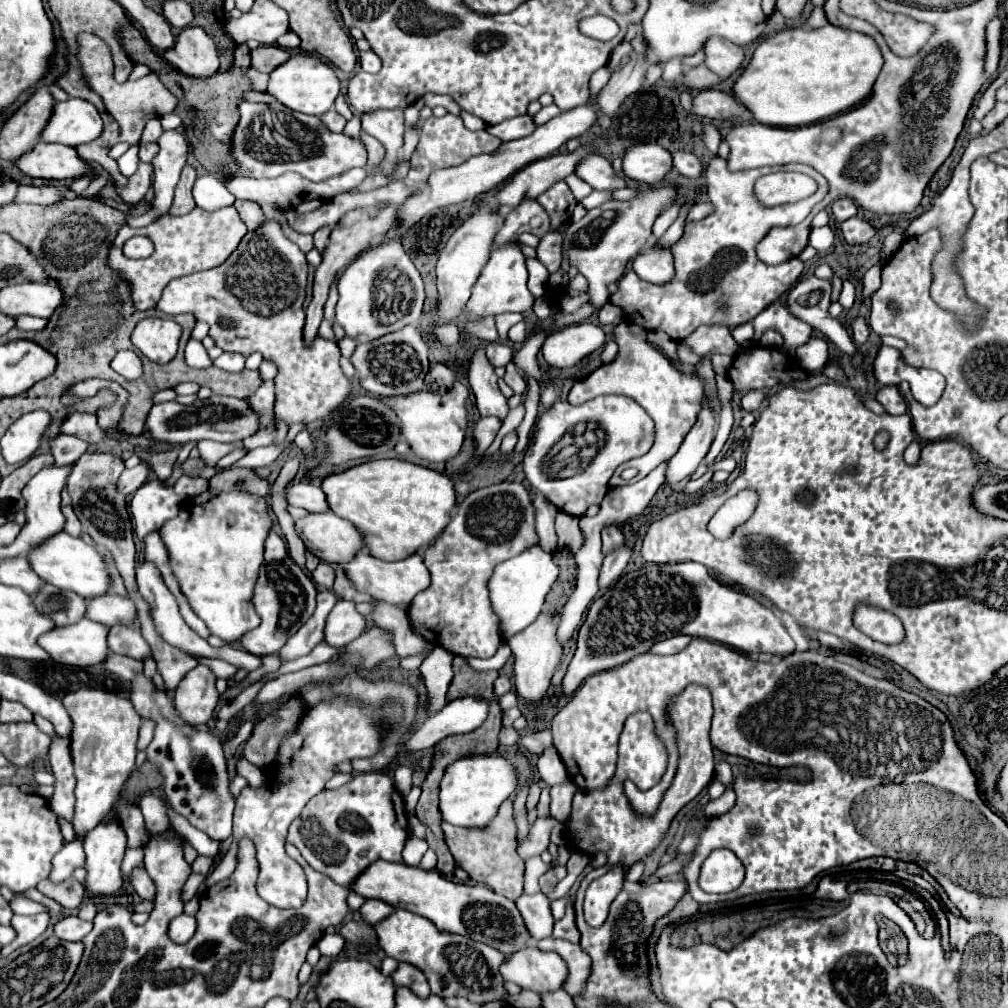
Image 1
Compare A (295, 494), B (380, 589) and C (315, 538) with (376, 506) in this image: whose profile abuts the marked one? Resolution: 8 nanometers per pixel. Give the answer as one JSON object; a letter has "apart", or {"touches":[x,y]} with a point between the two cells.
{"A":{"touches":[324,495]},"B":{"touches":[388,560]},"C":{"touches":[351,524]}}

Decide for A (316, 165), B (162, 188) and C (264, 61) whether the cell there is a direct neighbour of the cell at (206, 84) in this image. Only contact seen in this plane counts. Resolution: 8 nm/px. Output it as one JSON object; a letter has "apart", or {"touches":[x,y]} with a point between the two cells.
{"A":{"touches":[231,137]},"B":{"touches":[188,140]},"C":{"touches":[251,58]}}

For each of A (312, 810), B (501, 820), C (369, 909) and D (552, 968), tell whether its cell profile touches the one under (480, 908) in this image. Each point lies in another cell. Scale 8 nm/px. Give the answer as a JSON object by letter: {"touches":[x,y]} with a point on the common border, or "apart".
{"A":{"touches":[370,864]},"B":{"touches":[493,890]},"C":{"touches":[382,901]},"D":{"touches":[519,949]}}

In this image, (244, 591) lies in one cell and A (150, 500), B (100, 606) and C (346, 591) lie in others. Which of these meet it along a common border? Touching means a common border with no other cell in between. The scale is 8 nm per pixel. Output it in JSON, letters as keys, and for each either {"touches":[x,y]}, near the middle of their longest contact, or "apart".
{"A":{"touches":[174,516]},"B":"apart","C":"apart"}

